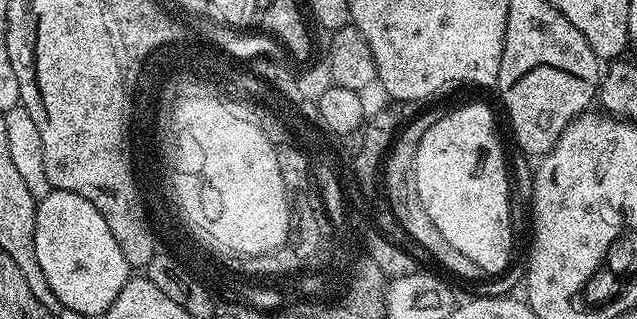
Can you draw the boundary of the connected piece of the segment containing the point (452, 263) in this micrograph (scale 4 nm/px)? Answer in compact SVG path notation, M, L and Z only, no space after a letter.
M437 112L422 113L410 126L407 124L393 138L384 158L384 164L380 169L380 182L382 181L383 187L386 188L386 201L390 204L390 209L394 212L399 227L420 248L427 249L448 272L455 273L456 276L463 277L466 281L474 281L477 277L483 276L482 269L476 267L476 263L472 263L472 259L466 258L461 251L456 251L456 247L452 247L452 243L448 243L448 239L444 239L444 235L440 235L436 223L432 223L431 217L428 216L428 211L424 211L424 203L420 203L420 191L416 191L416 147L420 147L420 139L427 127L436 123L438 119L439 114Z

